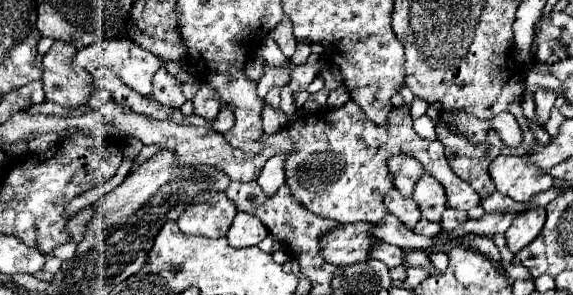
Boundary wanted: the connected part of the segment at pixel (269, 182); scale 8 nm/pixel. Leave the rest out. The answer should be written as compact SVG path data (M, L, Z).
M276 154L262 168L262 172L258 176L258 184L266 196L274 196L278 192L278 188L284 184L284 172L282 172L284 160L284 154Z

